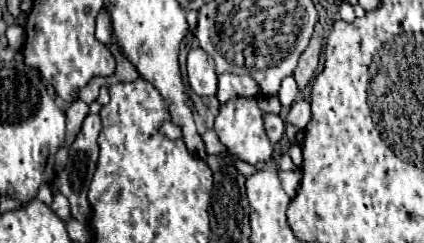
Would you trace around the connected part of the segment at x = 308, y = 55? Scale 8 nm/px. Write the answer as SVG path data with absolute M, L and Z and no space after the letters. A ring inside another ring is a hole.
M317 22L315 24L315 34L313 34L309 46L299 56L299 64L297 64L295 74L293 74L295 80L297 80L299 90L303 90L309 84L309 80L313 78L313 74L317 70L317 64L319 64L319 58L321 58L321 40L323 40L323 28Z

